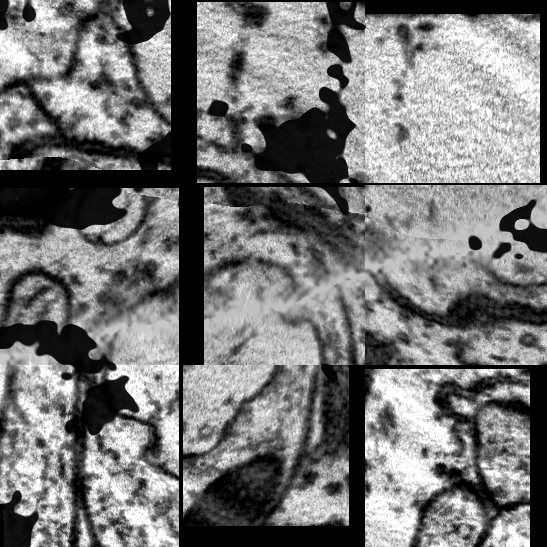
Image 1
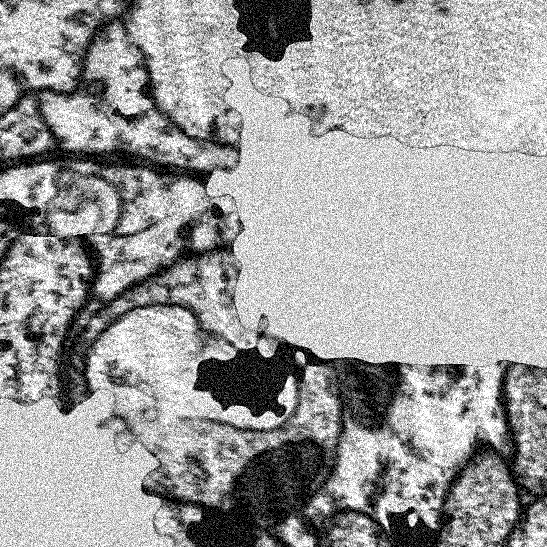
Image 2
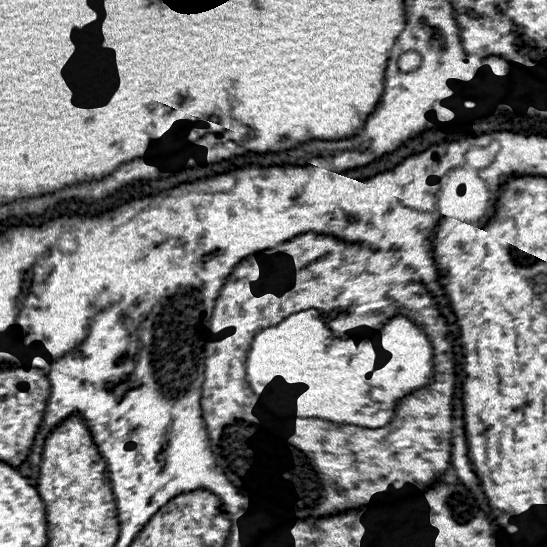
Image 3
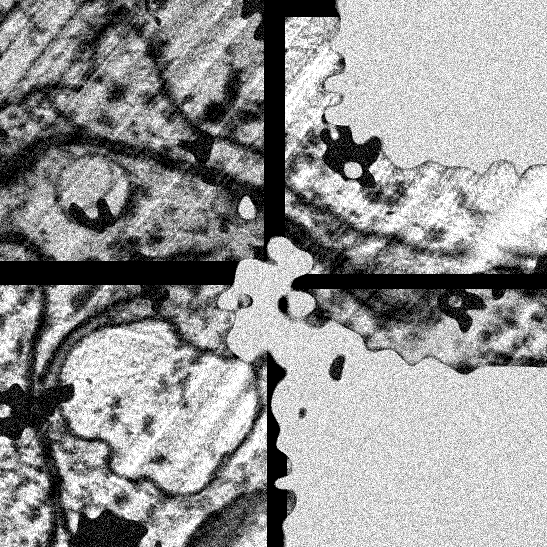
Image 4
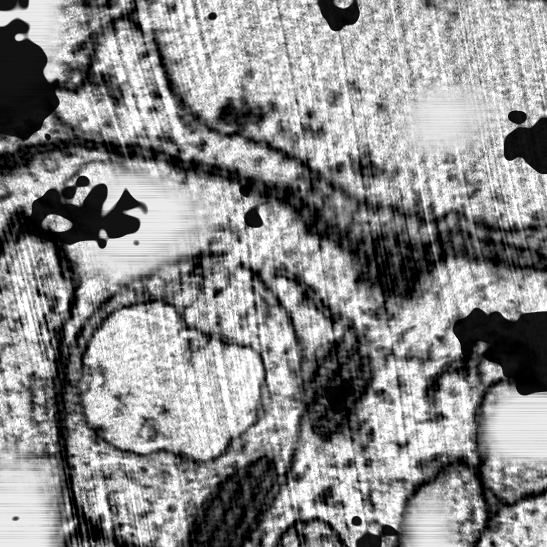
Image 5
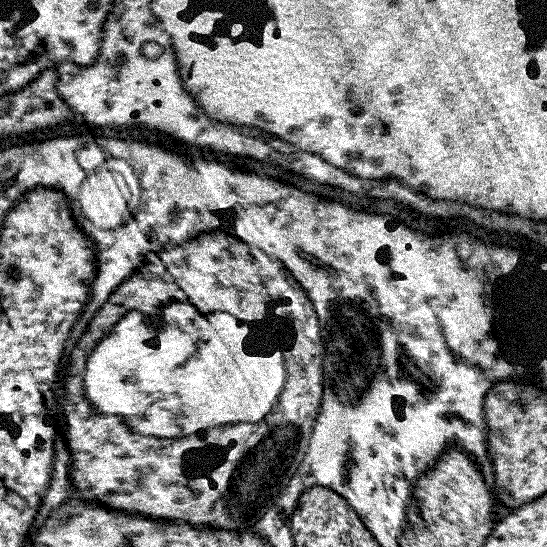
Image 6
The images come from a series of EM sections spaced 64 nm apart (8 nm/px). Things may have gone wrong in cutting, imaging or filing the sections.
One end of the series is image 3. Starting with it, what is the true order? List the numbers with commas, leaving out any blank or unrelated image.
3, 6, 2, 5, 4, 1

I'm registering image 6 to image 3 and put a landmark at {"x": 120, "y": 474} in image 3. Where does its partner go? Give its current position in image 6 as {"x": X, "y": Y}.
{"x": 398, "y": 479}

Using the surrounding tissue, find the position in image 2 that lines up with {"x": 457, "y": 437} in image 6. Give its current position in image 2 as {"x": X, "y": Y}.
{"x": 481, "y": 421}

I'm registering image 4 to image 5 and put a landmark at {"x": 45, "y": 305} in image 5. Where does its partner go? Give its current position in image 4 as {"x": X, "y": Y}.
{"x": 19, "y": 323}

